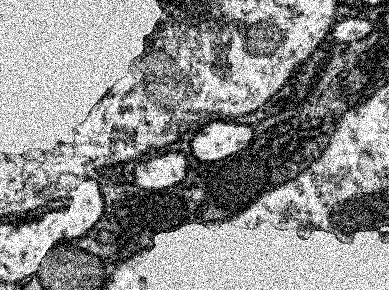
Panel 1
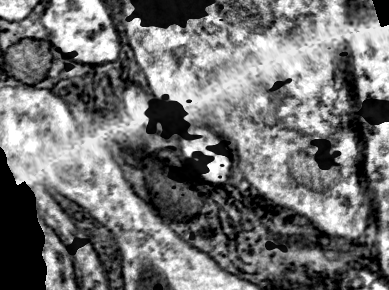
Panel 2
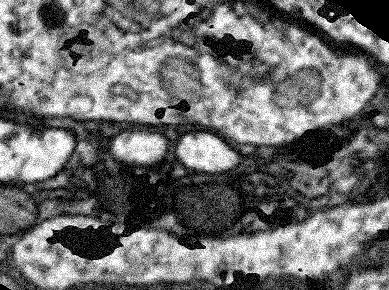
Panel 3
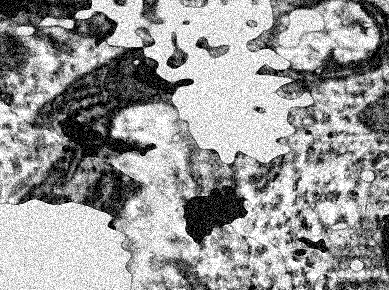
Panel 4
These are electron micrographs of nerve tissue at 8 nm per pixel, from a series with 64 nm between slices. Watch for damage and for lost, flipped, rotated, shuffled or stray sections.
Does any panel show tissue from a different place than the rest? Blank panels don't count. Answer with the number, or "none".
none

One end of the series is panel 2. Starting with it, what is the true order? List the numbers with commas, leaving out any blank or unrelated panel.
2, 3, 1, 4

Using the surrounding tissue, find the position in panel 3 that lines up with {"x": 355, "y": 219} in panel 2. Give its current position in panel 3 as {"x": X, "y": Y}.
{"x": 363, "y": 82}

